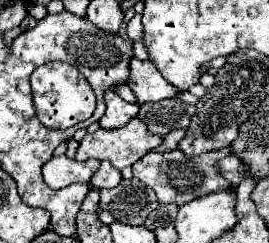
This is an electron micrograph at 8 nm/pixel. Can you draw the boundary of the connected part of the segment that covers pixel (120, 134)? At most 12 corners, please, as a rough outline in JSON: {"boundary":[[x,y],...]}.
{"boundary":[[138,117],[80,141],[78,161],[108,159],[116,169],[140,161],[162,137]]}

